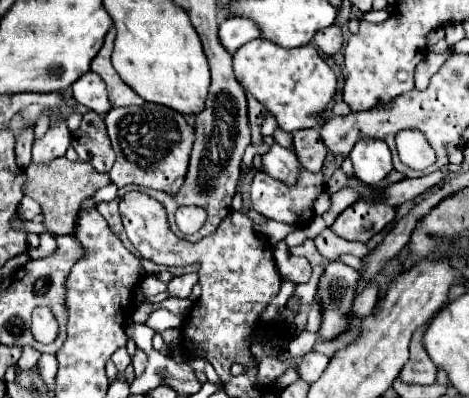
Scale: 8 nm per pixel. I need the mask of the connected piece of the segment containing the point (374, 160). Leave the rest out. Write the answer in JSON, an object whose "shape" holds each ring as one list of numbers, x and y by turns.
{"shape":[[359,139,349,153,355,175,367,185,379,185,393,169,391,151,381,139]]}

